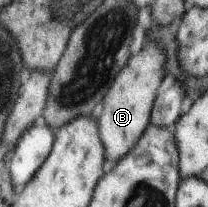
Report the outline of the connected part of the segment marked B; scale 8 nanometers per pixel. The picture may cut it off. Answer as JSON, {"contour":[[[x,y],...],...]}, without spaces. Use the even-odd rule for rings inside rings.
{"contour":[[[145,40],[141,50],[134,54],[126,62],[124,67],[113,78],[112,85],[103,97],[102,112],[98,116],[98,130],[100,142],[105,148],[105,158],[108,165],[116,164],[125,156],[132,146],[140,139],[140,136],[148,124],[148,114],[153,108],[152,100],[156,95],[156,88],[162,78],[162,64],[164,56],[156,48],[152,41]]]}

